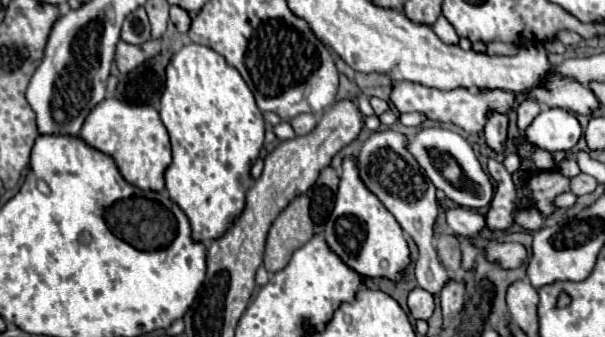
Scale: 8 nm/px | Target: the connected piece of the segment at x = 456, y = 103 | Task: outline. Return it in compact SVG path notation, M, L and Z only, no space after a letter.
M397 81L391 93L391 101L395 103L395 107L401 113L409 113L409 111L421 111L427 115L427 119L435 119L435 121L443 121L443 123L455 123L457 127L461 127L467 133L479 133L491 111L499 111L499 113L507 113L515 101L515 93L511 91L467 91L467 89L459 89L459 91L435 91L429 87L423 87L419 83L407 83L407 81Z

